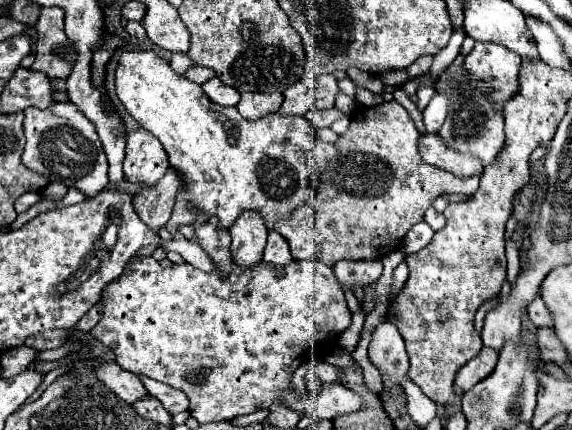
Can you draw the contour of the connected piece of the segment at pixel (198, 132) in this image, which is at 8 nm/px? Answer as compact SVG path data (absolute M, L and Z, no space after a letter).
M125 49L119 57L119 65L115 69L115 89L117 97L127 109L127 113L151 135L155 135L163 149L169 155L169 165L185 175L187 185L179 191L173 215L167 223L167 231L175 233L179 225L191 223L195 217L191 207L197 207L209 215L219 217L219 227L229 229L237 215L243 209L257 209L267 227L273 229L279 217L289 217L291 211L307 201L311 191L317 185L315 173L319 169L317 157L313 153L311 125L303 115L265 115L257 121L247 121L239 115L235 107L221 107L207 99L203 87L199 83L189 81L187 77L175 75L169 61L163 59L157 51L143 49Z

